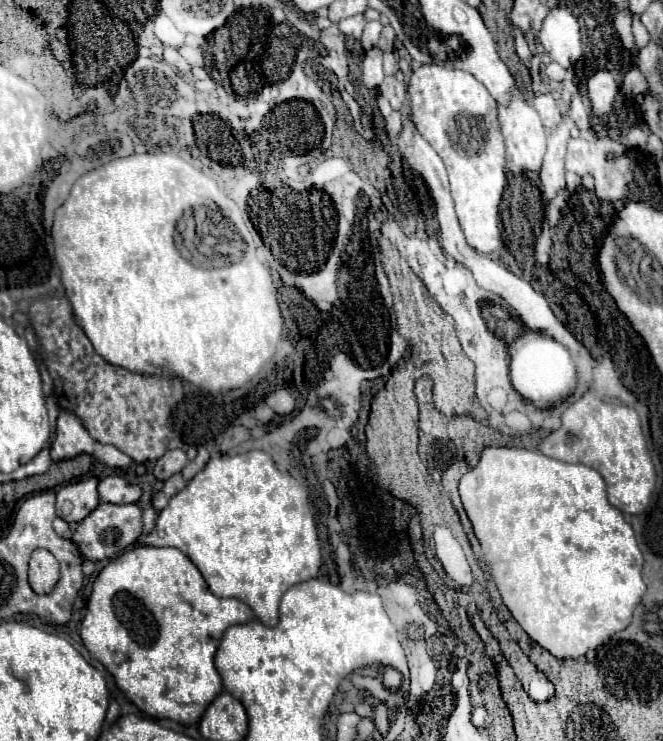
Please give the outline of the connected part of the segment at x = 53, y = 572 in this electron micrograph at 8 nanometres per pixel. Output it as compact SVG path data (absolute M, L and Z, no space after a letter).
M35 550L29 562L29 584L37 594L51 592L59 580L59 564L47 550Z

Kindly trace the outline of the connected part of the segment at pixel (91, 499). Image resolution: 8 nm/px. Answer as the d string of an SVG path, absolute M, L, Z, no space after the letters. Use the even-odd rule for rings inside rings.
M97 478L79 480L67 486L61 486L57 492L57 516L65 522L81 522L99 506L97 496Z

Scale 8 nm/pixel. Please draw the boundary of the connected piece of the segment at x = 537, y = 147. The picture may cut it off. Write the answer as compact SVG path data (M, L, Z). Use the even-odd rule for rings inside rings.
M513 94L507 106L497 104L497 122L511 160L523 170L539 170L547 136L537 110L523 96Z

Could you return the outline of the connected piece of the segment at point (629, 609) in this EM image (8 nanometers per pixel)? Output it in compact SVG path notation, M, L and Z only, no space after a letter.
M485 448L481 454L479 464L469 470L461 482L459 482L459 494L461 500L465 502L465 512L473 524L475 536L485 552L485 564L491 568L491 578L497 582L499 594L503 598L503 604L509 608L513 618L521 624L521 628L527 632L527 636L537 642L541 648L549 650L555 658L573 658L579 660L583 658L589 650L597 650L603 642L607 642L613 634L625 630L631 624L633 612L641 602L641 596L645 594L645 582L641 578L641 568L643 568L643 554L635 542L633 528L625 522L623 514L617 512L607 500L607 490L605 482L599 476L597 470L583 466L583 464L565 464L555 458L549 458L537 450L525 450L525 448Z

